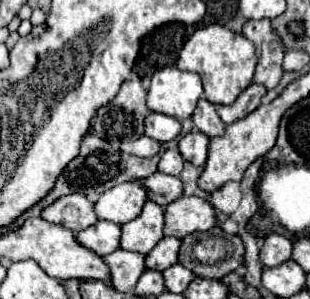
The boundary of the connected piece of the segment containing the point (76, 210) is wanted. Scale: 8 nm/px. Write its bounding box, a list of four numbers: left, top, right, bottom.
[41,193,99,233]

